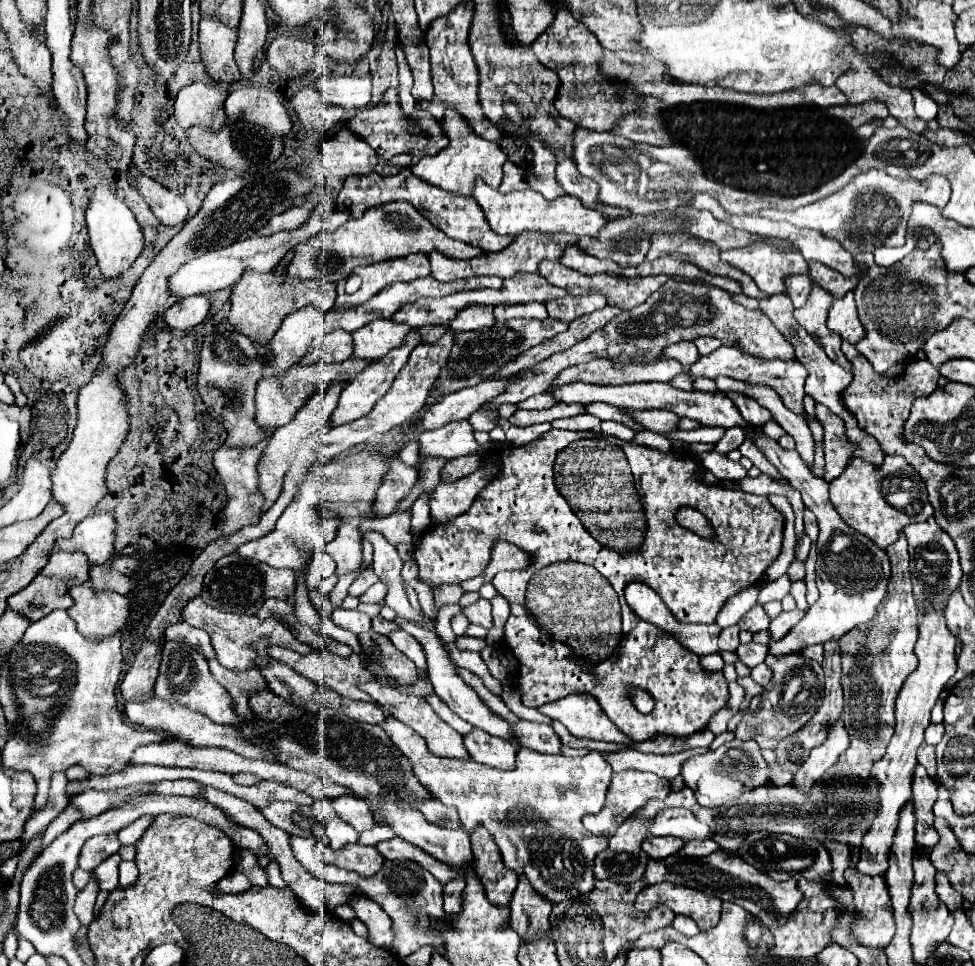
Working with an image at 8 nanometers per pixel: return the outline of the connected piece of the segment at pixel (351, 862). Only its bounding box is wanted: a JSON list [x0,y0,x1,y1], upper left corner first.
[322,844,384,878]

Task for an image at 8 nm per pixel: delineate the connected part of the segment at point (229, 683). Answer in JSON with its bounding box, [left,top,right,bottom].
[210,660,268,720]

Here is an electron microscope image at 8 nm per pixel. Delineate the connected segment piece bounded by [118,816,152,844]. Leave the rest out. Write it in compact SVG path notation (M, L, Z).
M140 816L138 820L134 820L132 824L128 824L126 828L122 828L118 832L118 840L122 844L136 844L140 840L140 836L144 834L144 830L150 826L150 822L152 822L150 816Z

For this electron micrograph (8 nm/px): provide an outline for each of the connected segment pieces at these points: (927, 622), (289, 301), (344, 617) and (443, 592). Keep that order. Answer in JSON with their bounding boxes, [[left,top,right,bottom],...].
[[858,608,956,876],[228,252,336,346],[332,608,372,634],[434,586,464,606]]

